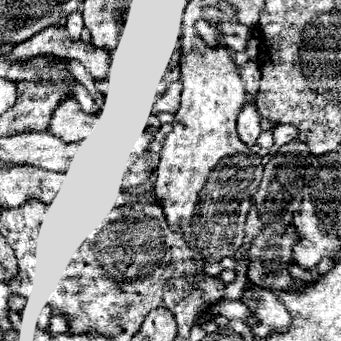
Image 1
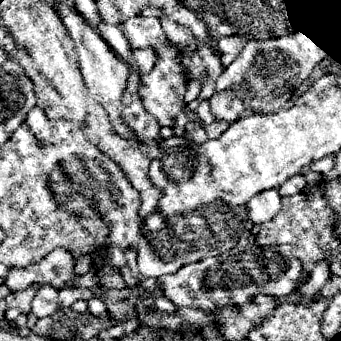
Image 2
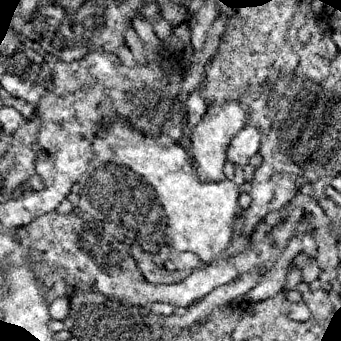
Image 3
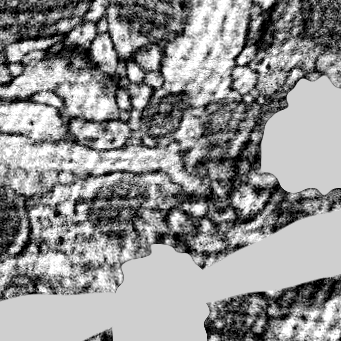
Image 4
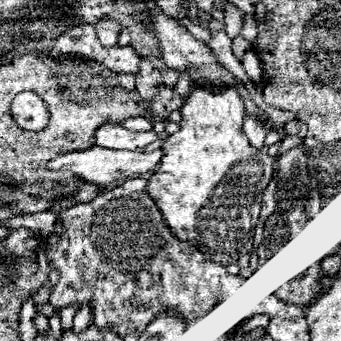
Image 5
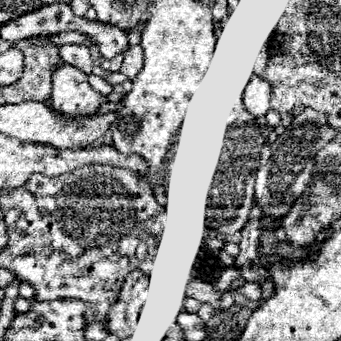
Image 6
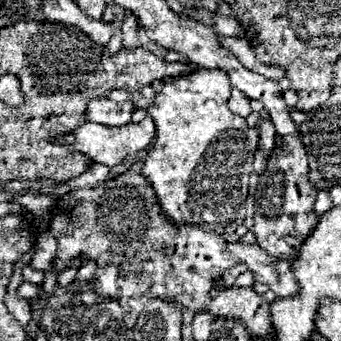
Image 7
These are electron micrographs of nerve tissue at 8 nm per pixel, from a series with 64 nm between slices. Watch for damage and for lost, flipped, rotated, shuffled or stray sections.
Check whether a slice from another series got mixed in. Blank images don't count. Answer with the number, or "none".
none

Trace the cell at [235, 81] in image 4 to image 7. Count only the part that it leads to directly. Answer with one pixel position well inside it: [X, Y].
[240, 103]

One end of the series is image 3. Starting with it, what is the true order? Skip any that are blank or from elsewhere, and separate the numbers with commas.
3, 7, 5, 1, 6, 2, 4

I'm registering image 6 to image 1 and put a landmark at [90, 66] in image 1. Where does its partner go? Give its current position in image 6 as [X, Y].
[96, 41]

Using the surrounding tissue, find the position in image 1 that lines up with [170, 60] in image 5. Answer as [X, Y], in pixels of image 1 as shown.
[174, 68]

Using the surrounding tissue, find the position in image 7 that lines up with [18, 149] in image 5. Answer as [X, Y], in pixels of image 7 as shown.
[5, 126]

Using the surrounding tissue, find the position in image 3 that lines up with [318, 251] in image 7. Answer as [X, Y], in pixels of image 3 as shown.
[21, 258]

